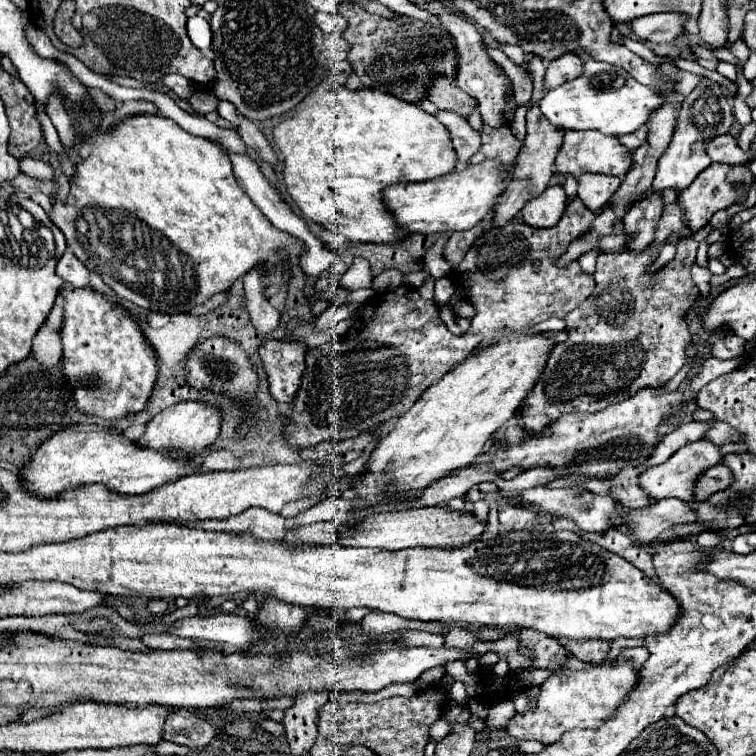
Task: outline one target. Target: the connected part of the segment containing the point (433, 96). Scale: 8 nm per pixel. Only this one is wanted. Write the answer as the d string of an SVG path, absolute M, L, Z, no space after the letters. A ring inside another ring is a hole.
M442 75L432 77L426 99L432 101L438 109L456 111L462 117L470 117L472 107L476 105L476 101L470 95L466 95L462 89L456 87L456 83L452 83L448 77Z

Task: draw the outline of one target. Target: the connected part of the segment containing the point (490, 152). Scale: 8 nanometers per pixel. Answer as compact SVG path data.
M484 125L480 129L480 137L482 137L482 147L480 151L468 161L468 165L476 165L482 163L486 159L498 159L502 163L502 175L510 173L512 163L522 147L522 141L518 141L508 125L500 125L500 127L488 127Z

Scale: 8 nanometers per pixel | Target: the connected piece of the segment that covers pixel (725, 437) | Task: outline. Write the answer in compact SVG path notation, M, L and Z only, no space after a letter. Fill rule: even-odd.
M718 423L714 425L708 433L706 433L706 439L710 439L712 443L716 445L722 445L722 443L730 443L730 441L738 441L738 432L735 429L732 429L730 425L726 423Z

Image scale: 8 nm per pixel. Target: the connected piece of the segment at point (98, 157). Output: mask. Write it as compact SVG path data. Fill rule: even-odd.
M80 111L76 123L78 131L86 139L92 139L92 157L80 159L76 165L66 203L58 197L52 199L50 221L66 235L66 243L74 255L90 271L98 273L124 301L148 311L190 313L210 297L226 293L238 277L258 263L270 271L280 259L276 255L278 249L284 251L282 257L286 261L300 257L302 245L298 239L276 229L262 217L250 197L246 197L246 191L238 185L230 157L226 157L226 151L218 143L194 137L170 117L162 115L128 117L114 125L114 129L100 129L94 117ZM108 249L112 251L110 259L104 257ZM120 265L128 265L136 269L136 273L118 271Z

